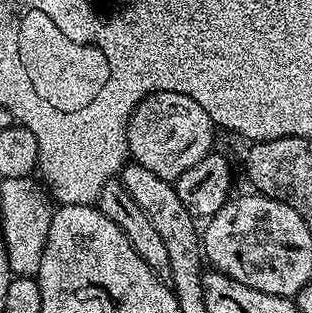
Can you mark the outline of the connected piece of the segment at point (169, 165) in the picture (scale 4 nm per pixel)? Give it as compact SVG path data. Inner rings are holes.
M156 92L140 100L128 120L129 157L137 165L148 168L148 172L156 172L156 176L177 180L192 168L192 164L200 164L200 160L215 149L214 133L214 121L196 100L192 100L192 96L180 92Z

